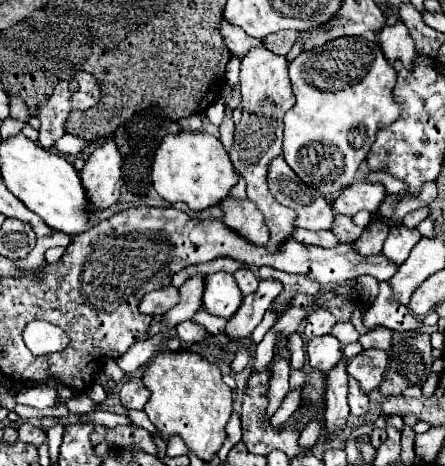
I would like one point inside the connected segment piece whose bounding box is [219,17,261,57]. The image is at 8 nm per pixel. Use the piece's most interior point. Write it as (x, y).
(236, 40)

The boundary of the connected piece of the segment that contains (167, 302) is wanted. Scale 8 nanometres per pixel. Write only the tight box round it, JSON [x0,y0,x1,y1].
[139,287,179,315]

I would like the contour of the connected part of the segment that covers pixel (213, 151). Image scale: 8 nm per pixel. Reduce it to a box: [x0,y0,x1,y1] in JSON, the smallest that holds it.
[151,131,237,211]

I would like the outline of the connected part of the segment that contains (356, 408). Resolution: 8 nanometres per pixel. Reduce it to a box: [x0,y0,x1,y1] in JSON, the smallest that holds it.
[349,377,369,417]

